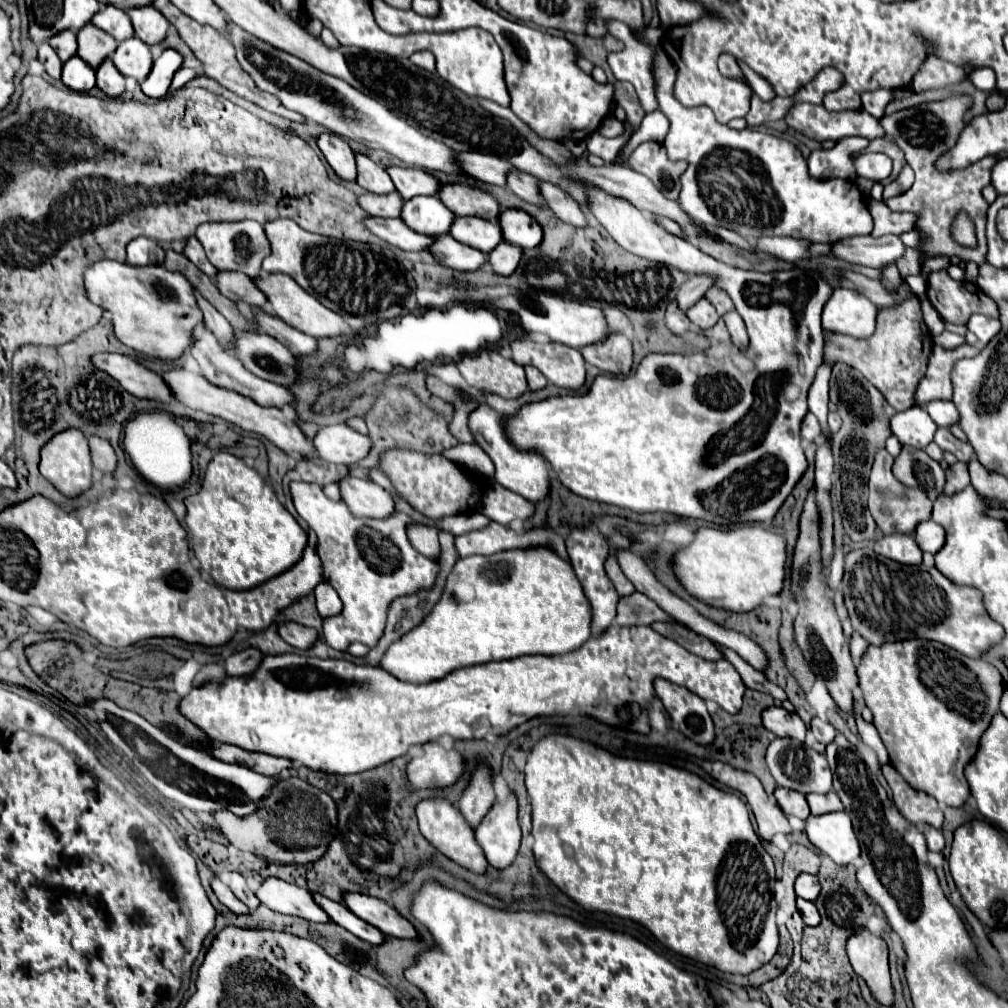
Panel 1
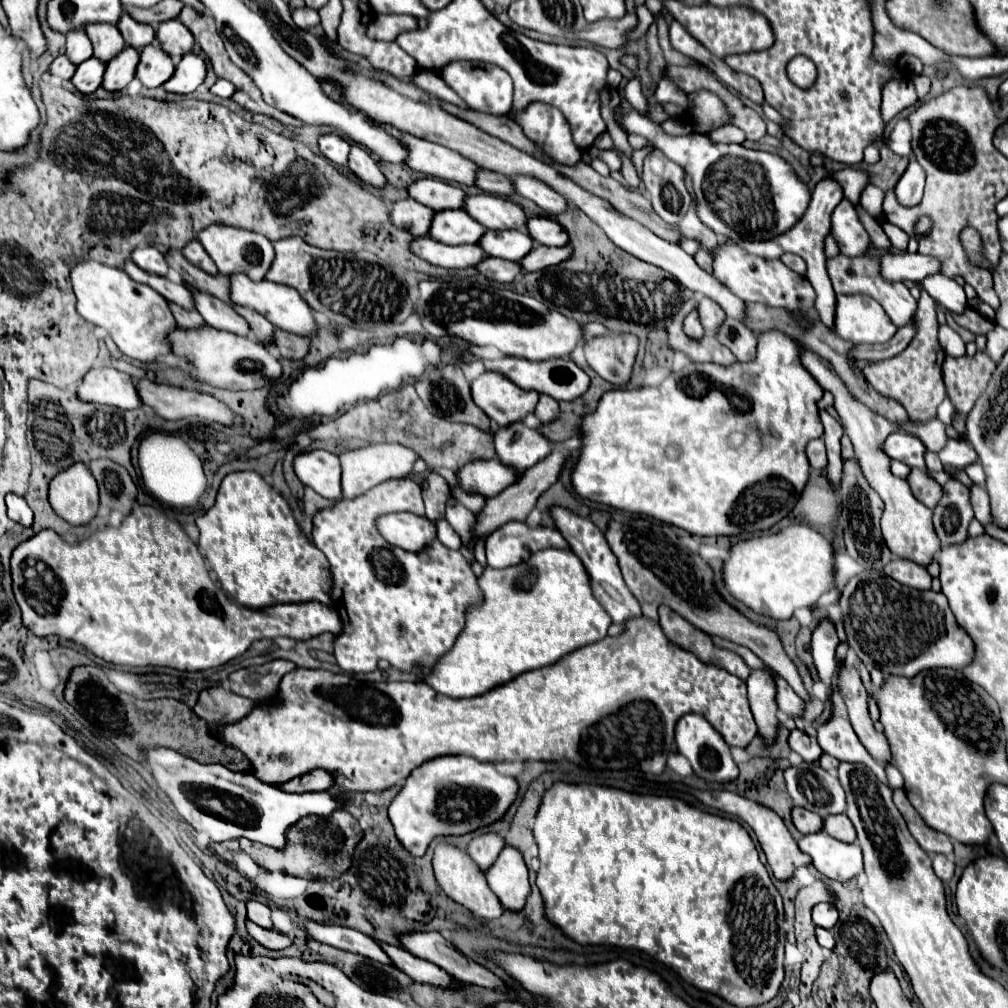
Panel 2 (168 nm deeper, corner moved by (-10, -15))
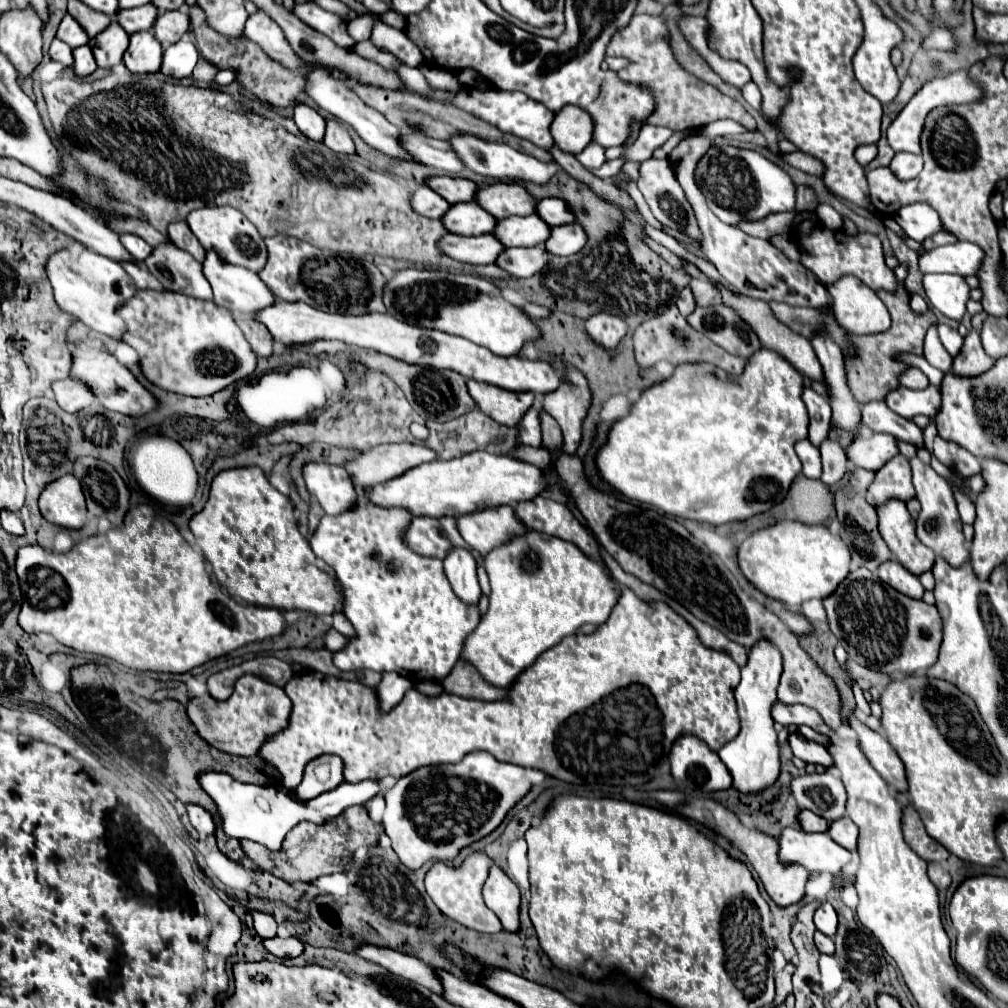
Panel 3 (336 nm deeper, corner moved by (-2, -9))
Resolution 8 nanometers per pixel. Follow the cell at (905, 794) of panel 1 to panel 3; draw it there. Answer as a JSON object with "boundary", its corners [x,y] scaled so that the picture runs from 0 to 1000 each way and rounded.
{"boundary":[[[904,800],[896,802],[896,827],[898,827],[900,837],[916,853],[920,853],[920,855],[938,855],[941,851],[939,843],[918,825],[918,819],[916,819],[912,808]]]}

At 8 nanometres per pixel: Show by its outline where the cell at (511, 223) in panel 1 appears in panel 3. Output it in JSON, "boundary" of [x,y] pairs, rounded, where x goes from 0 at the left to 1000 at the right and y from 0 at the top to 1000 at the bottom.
{"boundary":[[[539,196],[533,202],[533,212],[545,224],[559,224],[570,220],[570,212],[566,212],[566,206],[557,196]]]}

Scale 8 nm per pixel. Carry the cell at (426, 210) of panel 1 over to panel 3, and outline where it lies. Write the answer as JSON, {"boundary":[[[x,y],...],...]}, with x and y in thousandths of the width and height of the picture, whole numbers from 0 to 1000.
{"boundary":[[[471,198],[449,202],[447,208],[439,214],[439,222],[445,230],[457,234],[475,234],[491,228],[493,218],[483,208],[479,208]]]}

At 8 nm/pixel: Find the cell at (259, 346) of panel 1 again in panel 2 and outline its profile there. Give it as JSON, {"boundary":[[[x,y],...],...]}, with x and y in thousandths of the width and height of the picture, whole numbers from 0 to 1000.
{"boundary":[[[176,325],[170,333],[170,343],[172,351],[184,353],[191,361],[189,373],[207,379],[209,383],[215,385],[225,385],[225,387],[253,387],[261,385],[271,377],[277,377],[281,367],[275,357],[265,345],[261,345],[257,339],[247,337],[243,333],[235,333],[229,329],[213,327],[213,325],[201,325],[201,327],[180,327]]]}

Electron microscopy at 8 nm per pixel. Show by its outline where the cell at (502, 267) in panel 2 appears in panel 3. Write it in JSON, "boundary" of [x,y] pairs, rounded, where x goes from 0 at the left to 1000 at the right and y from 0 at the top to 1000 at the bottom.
{"boundary":[[[539,242],[529,246],[503,246],[495,258],[493,264],[503,268],[505,272],[513,276],[525,276],[533,270],[537,270],[547,258],[547,252],[541,248]]]}

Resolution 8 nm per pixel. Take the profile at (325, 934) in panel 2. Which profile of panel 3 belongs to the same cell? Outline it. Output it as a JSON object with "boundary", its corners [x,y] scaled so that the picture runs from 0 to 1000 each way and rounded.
{"boundary":[[[360,937],[354,940],[354,946],[362,952],[368,952],[380,960],[384,960],[388,966],[404,970],[406,974],[414,974],[418,978],[424,978],[424,982],[439,988],[439,978],[434,962],[422,954],[418,954],[412,948],[388,942],[388,940],[376,940],[368,937]]]}

